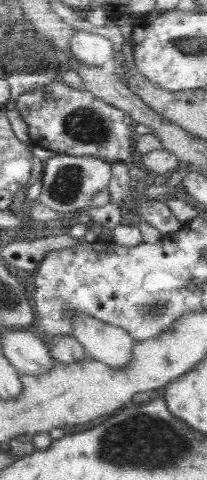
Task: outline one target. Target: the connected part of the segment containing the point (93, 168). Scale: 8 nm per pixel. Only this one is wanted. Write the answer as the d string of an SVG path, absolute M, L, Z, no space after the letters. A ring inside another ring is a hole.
M55 155L50 161L45 162L43 172L42 191L37 200L57 212L73 212L90 205L93 196L108 186L109 178L111 178L111 163L95 157Z

